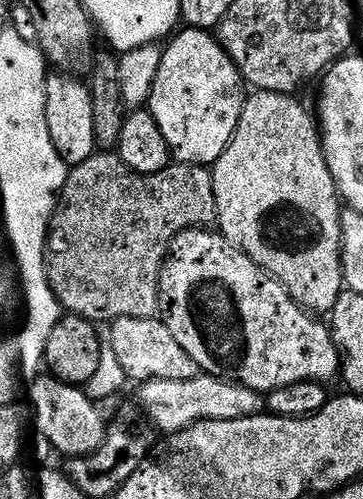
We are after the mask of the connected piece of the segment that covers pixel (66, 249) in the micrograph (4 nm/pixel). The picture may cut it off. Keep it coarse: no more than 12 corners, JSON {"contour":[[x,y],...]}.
{"contour":[[212,172],[68,174],[50,262],[84,316],[156,318],[159,259],[216,218]]}

